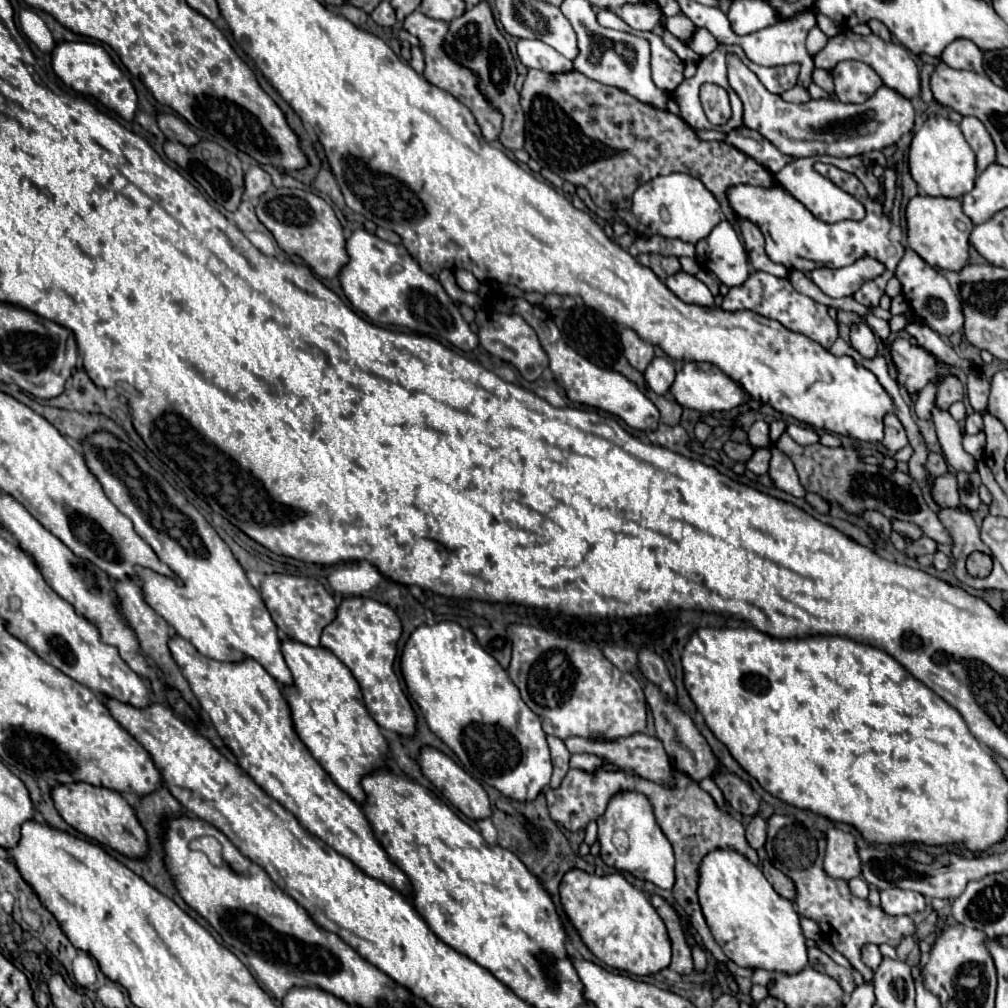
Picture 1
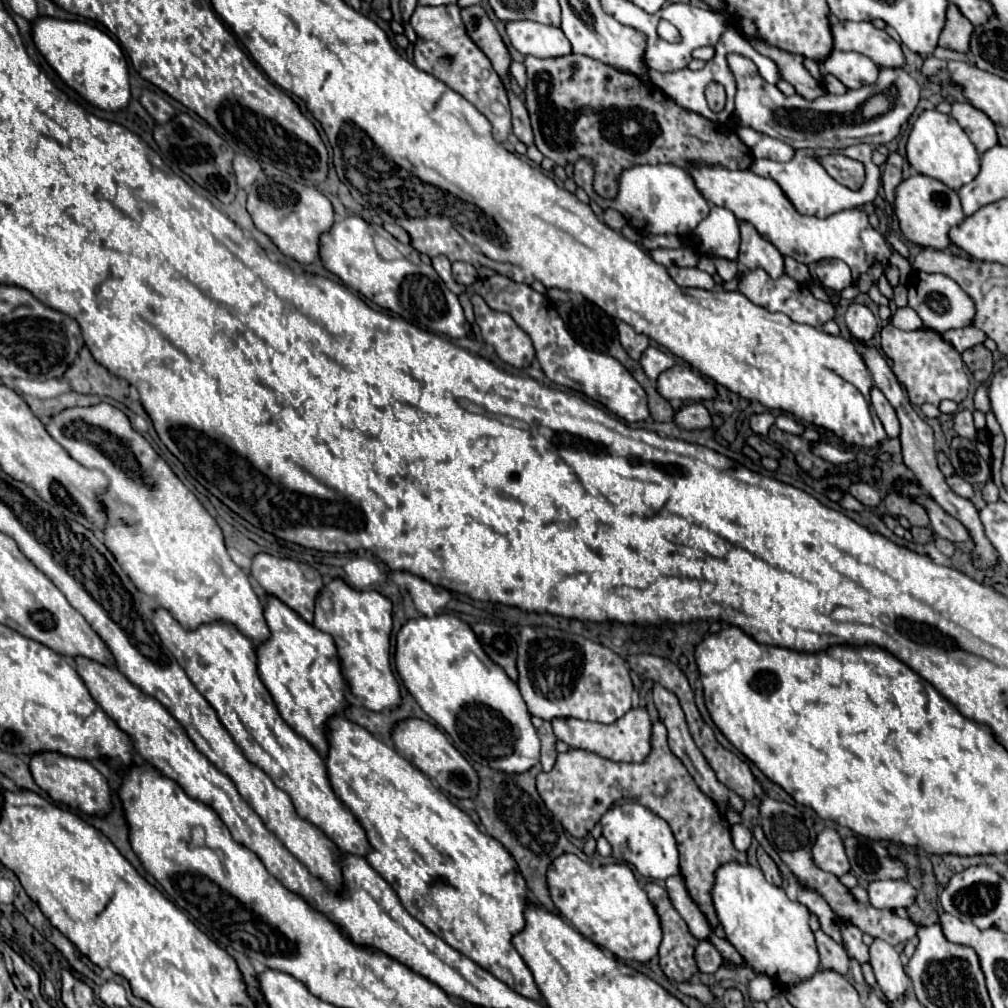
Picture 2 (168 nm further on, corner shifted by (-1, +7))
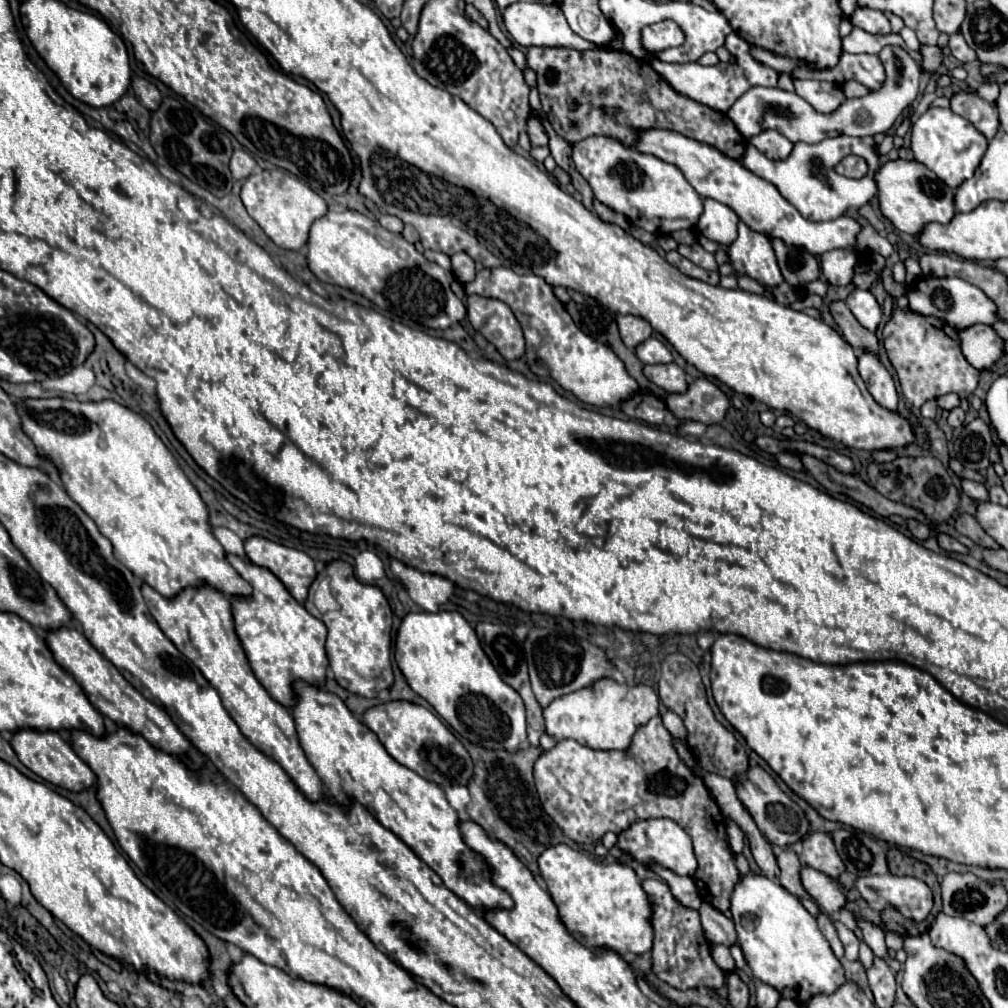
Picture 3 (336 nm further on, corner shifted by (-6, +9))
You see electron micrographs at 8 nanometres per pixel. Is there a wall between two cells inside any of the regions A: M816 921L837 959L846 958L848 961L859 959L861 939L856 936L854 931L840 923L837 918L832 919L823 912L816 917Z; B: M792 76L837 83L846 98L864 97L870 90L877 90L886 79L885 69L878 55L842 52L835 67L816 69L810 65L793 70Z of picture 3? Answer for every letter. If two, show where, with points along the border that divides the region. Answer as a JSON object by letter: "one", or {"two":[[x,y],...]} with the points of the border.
{"A":{"two":[[834,919],[834,929],[843,947],[844,957]]},"B":{"two":[[840,86],[845,80],[852,79],[863,84],[869,90]]}}

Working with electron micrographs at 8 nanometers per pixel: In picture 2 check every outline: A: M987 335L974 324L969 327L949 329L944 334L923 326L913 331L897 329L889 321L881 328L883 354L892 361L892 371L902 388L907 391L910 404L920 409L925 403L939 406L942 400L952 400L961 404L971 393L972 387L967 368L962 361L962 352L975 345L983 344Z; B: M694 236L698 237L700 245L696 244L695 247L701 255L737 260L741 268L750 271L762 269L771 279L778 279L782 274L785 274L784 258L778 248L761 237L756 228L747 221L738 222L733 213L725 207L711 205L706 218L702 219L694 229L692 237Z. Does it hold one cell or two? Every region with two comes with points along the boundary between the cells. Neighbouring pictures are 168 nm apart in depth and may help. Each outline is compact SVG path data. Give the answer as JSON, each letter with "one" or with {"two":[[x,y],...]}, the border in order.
{"A":{"two":[[942,334],[941,336],[961,353]]},"B":{"two":[[739,222],[740,241],[737,259]]}}

